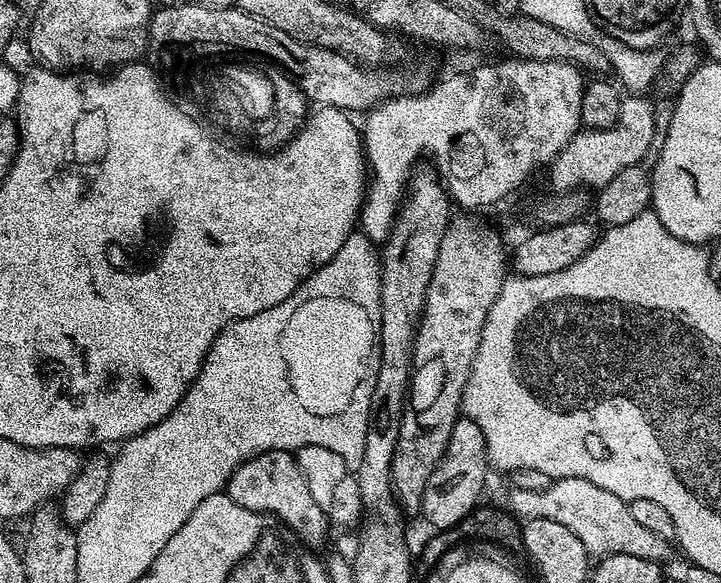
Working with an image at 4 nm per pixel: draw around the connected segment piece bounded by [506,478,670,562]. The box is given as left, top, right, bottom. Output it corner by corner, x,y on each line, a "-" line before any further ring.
586,478
553,479
548,489
524,490
513,487
510,492
506,507
513,516
525,521
550,518
552,522
567,526
581,540
582,546
586,546
589,557
630,554
634,558
664,562
668,556
669,541
646,530
646,526
642,526
630,514
629,501
618,498
618,494
610,494
610,490
602,490
602,486
594,486
594,482

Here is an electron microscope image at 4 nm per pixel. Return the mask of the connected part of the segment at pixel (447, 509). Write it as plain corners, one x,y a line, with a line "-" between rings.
467,418
456,420
450,442
438,466
434,466
434,474
430,474
426,482
426,490
420,503
422,516
425,516
436,530
462,522
462,518
469,516
481,503
480,495
484,492
484,479
488,472
490,473
490,461
482,426

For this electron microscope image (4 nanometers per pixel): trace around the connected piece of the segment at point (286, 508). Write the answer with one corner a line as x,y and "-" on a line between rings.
270,450
250,458
228,480
226,494
238,506
246,506
246,510
264,512
268,516
274,516
284,521
284,525
290,529
307,548
320,550
320,547
328,540
330,525
326,514
314,502
310,495
310,485
306,478
302,478
302,470
298,466
295,455
288,450

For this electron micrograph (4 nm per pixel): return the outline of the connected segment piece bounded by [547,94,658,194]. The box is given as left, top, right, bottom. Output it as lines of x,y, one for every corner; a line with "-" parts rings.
644,94
625,95
621,99
618,122
614,122
614,126
584,128
574,138
570,138
568,145
554,157
547,169
548,180
552,183
551,191
556,194
572,194
577,191
579,184
598,190
621,170
637,167
641,163
640,159
648,151
653,151
658,140
656,112
648,98

